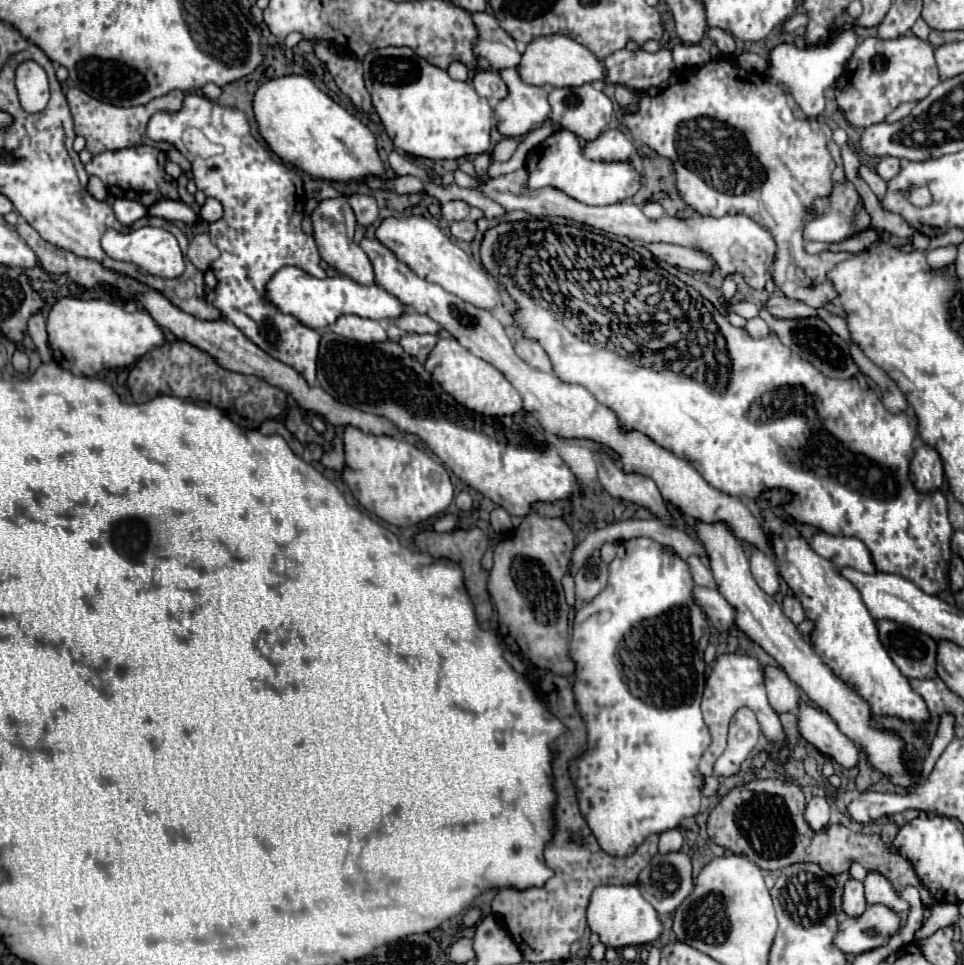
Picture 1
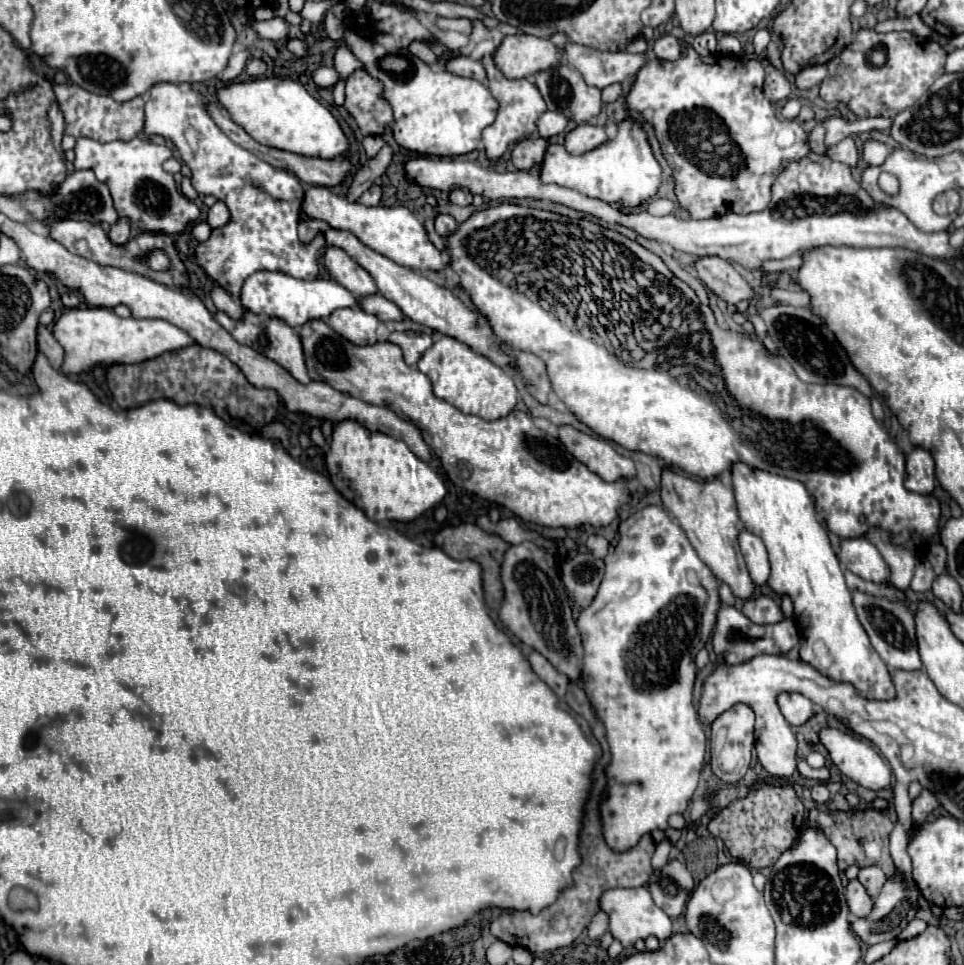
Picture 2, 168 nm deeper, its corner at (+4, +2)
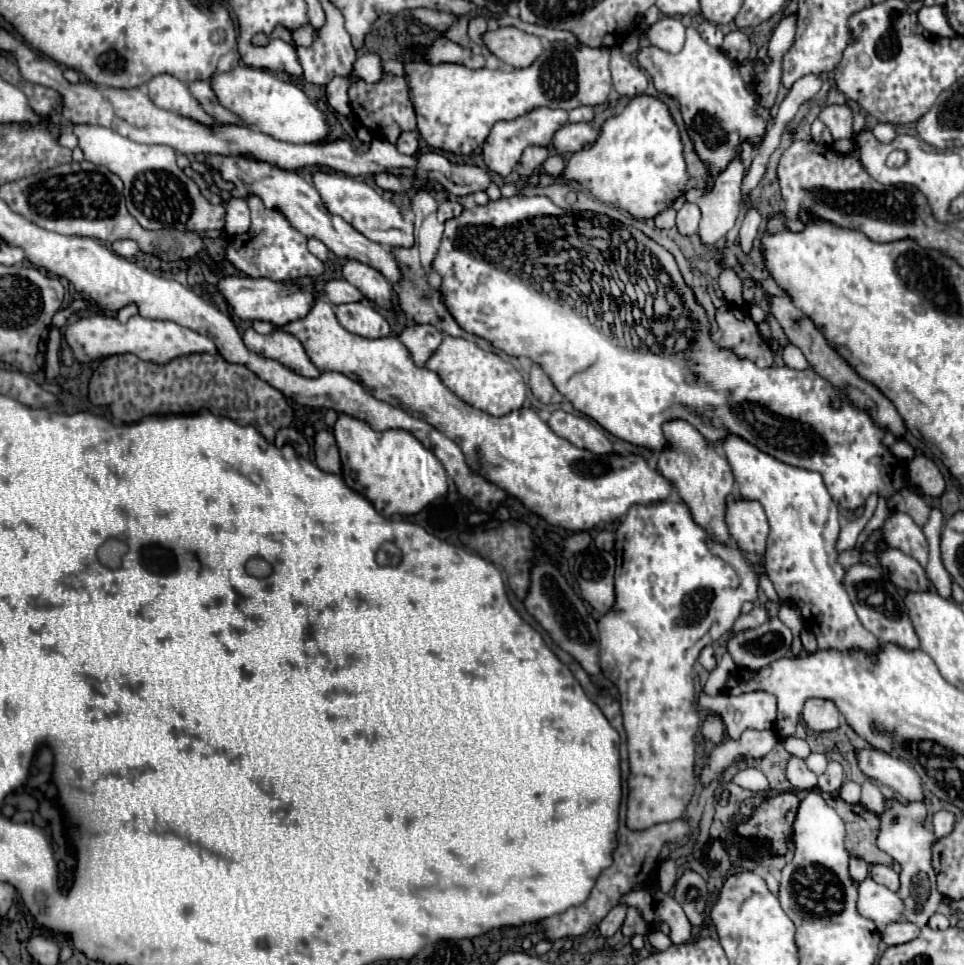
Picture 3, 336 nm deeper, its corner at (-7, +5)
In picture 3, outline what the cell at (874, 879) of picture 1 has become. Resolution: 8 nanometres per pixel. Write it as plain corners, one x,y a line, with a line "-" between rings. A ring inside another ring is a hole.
874,866
872,872
870,872
870,878
878,884
884,884
888,886
892,892
898,892
900,888
900,880
898,880
898,874
890,868
890,866

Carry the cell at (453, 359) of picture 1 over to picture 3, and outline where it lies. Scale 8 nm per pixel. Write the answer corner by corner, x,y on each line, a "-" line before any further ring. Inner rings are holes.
446,336
440,348
426,362
426,368
436,372
440,380
458,398
462,398
470,406
476,406
478,410
484,410
492,416
504,416
512,410
518,410
522,408
526,400
526,384
520,372
510,362
502,360
498,354
490,350
482,350
474,342
468,342
464,338

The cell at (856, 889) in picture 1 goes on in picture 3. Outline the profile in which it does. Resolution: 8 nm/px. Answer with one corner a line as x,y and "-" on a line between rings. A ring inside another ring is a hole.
866,878
858,884
858,912
876,922
882,930
886,924
900,920
900,914
904,914
904,902
896,892

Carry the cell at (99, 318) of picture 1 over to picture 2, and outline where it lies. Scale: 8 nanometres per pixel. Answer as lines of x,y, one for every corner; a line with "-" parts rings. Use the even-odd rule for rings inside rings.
71,307
65,309
53,323
53,337
65,349
65,361
61,371
65,375
77,375
93,369
95,365
119,365
141,363
145,359
159,357
165,351
181,349
195,343
185,331
163,319
121,319
107,307

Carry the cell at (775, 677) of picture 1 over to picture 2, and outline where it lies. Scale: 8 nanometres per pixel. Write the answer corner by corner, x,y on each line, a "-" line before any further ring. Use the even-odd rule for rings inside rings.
779,693
777,705
791,725
803,725
813,715
813,705
801,693

